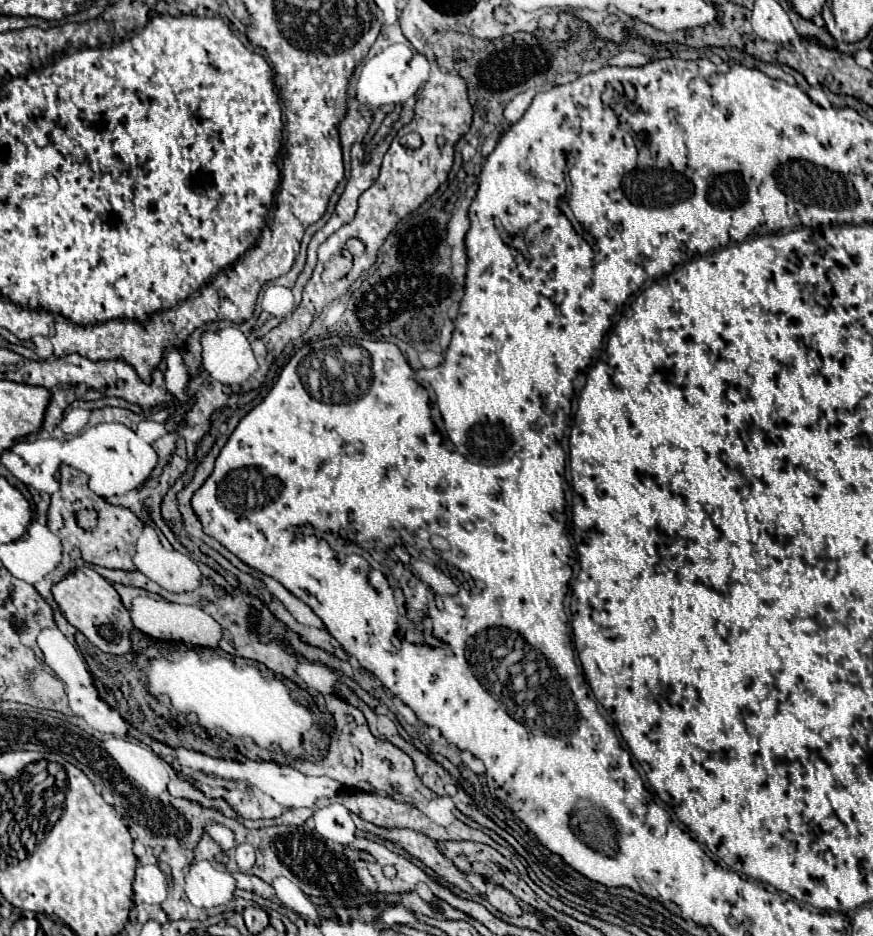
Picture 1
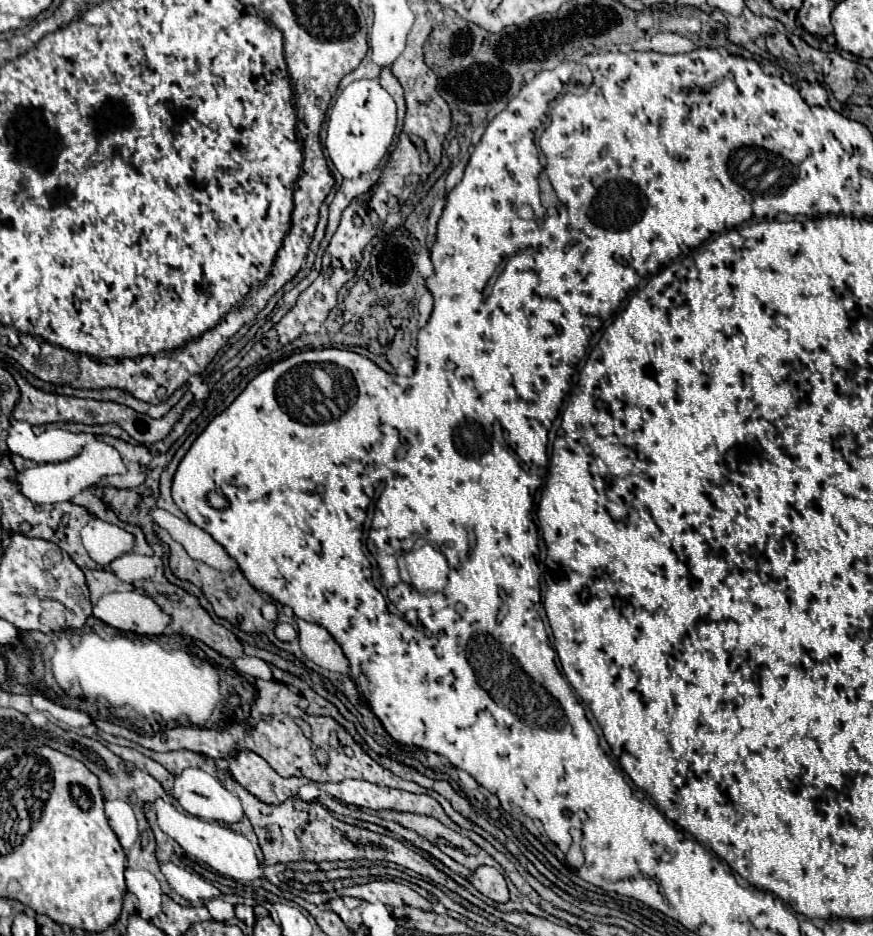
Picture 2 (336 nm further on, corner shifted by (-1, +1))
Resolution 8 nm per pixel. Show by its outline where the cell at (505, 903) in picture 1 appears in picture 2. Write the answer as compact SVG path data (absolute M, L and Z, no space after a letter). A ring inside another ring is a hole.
M481 865L471 873L473 887L477 891L481 891L485 897L497 901L497 903L505 903L509 899L509 891L507 891L507 883L505 877L495 869L495 867L487 867Z

